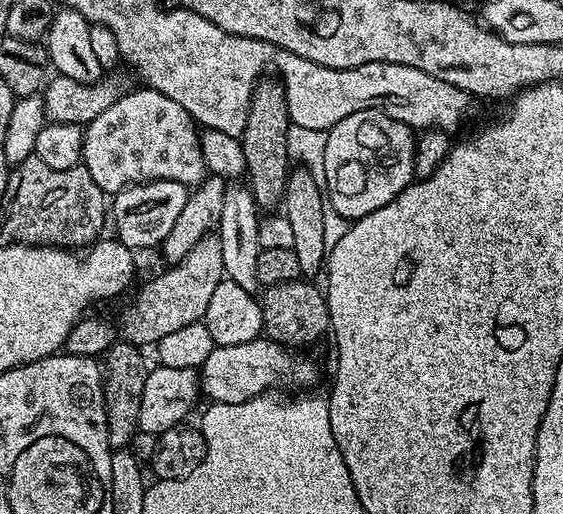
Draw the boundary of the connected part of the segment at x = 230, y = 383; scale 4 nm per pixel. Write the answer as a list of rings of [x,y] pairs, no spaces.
[[[259,337],[252,341],[244,341],[244,345],[215,346],[212,353],[208,353],[208,361],[200,369],[201,394],[207,400],[215,403],[243,403],[254,398],[255,395],[267,394],[268,389],[286,389],[291,383],[294,389],[306,389],[309,383],[318,379],[318,367],[306,356],[306,353],[295,353],[291,348],[281,347],[278,343],[265,337]]]

